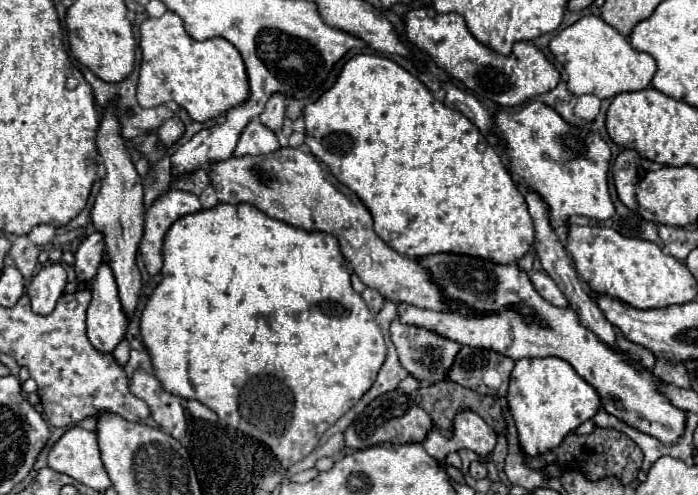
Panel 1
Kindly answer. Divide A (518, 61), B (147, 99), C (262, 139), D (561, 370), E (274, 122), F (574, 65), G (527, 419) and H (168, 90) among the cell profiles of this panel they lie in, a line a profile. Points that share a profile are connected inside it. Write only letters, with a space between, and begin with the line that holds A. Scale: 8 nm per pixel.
A
B H
C
D G
E
F

